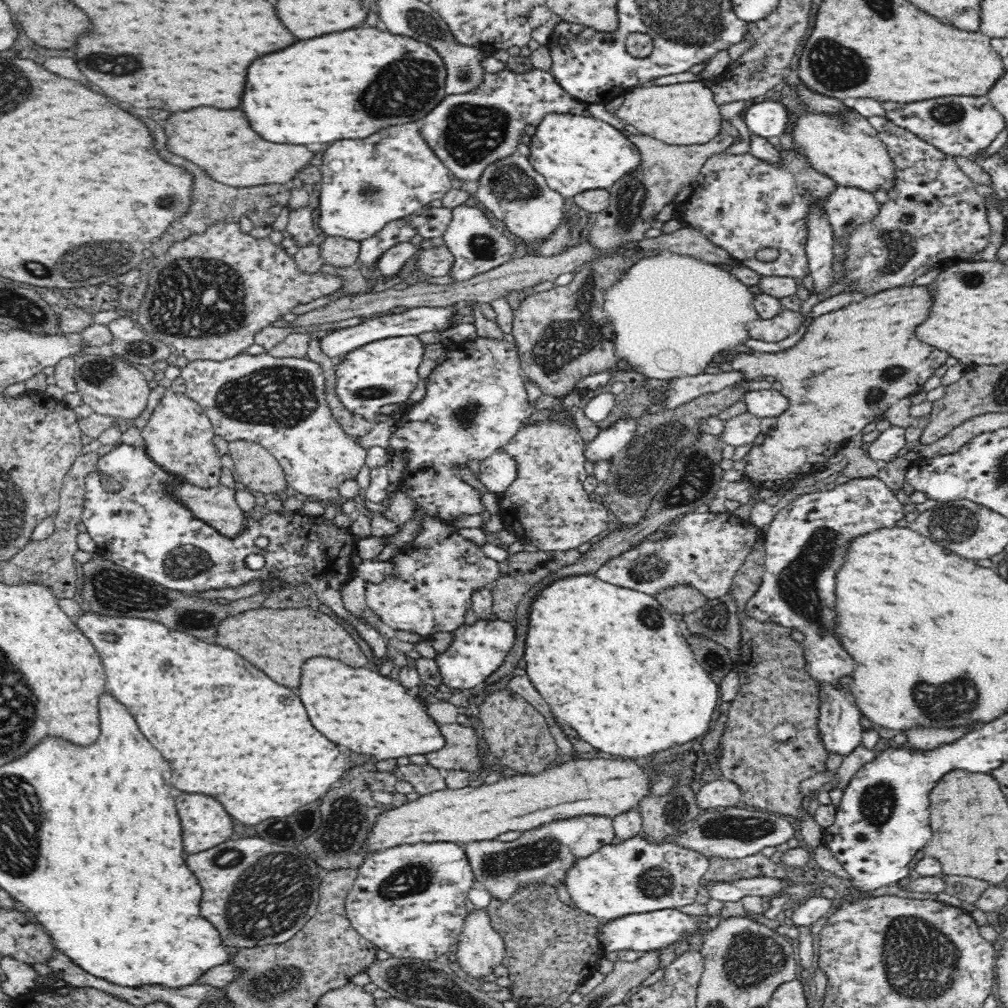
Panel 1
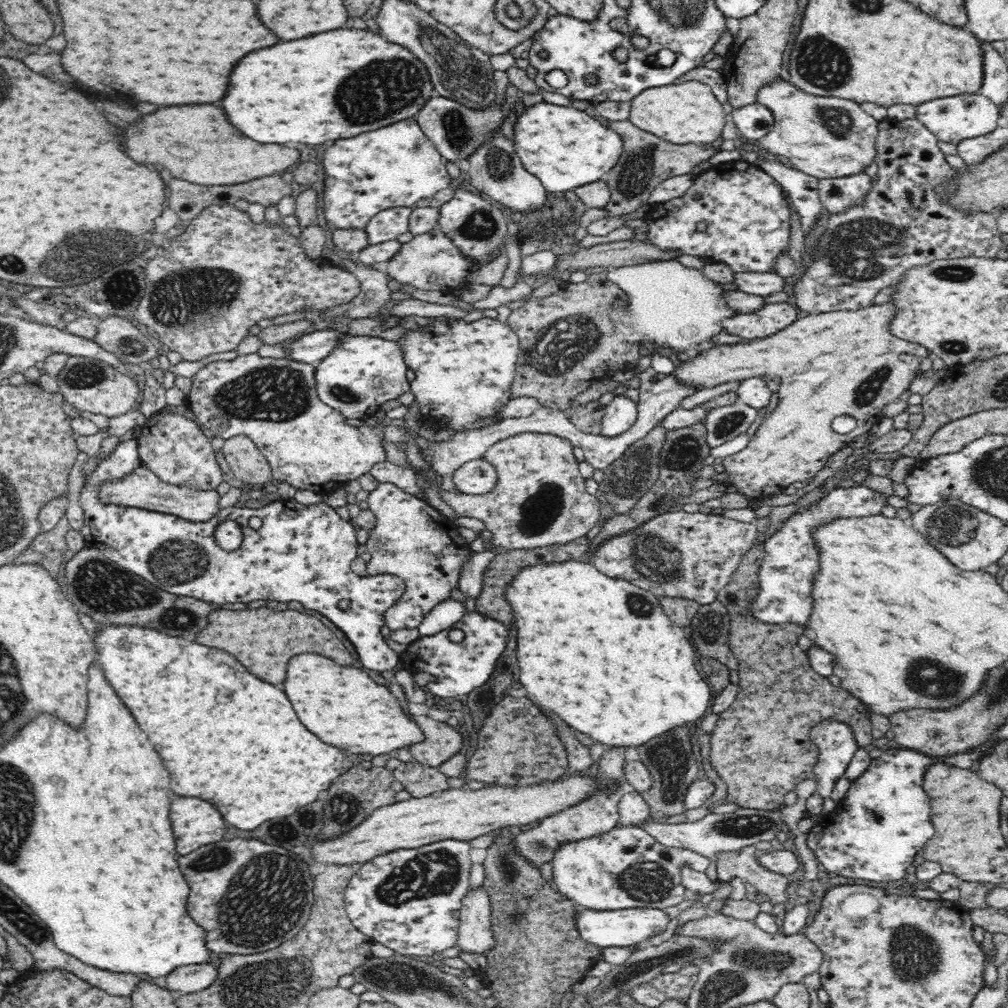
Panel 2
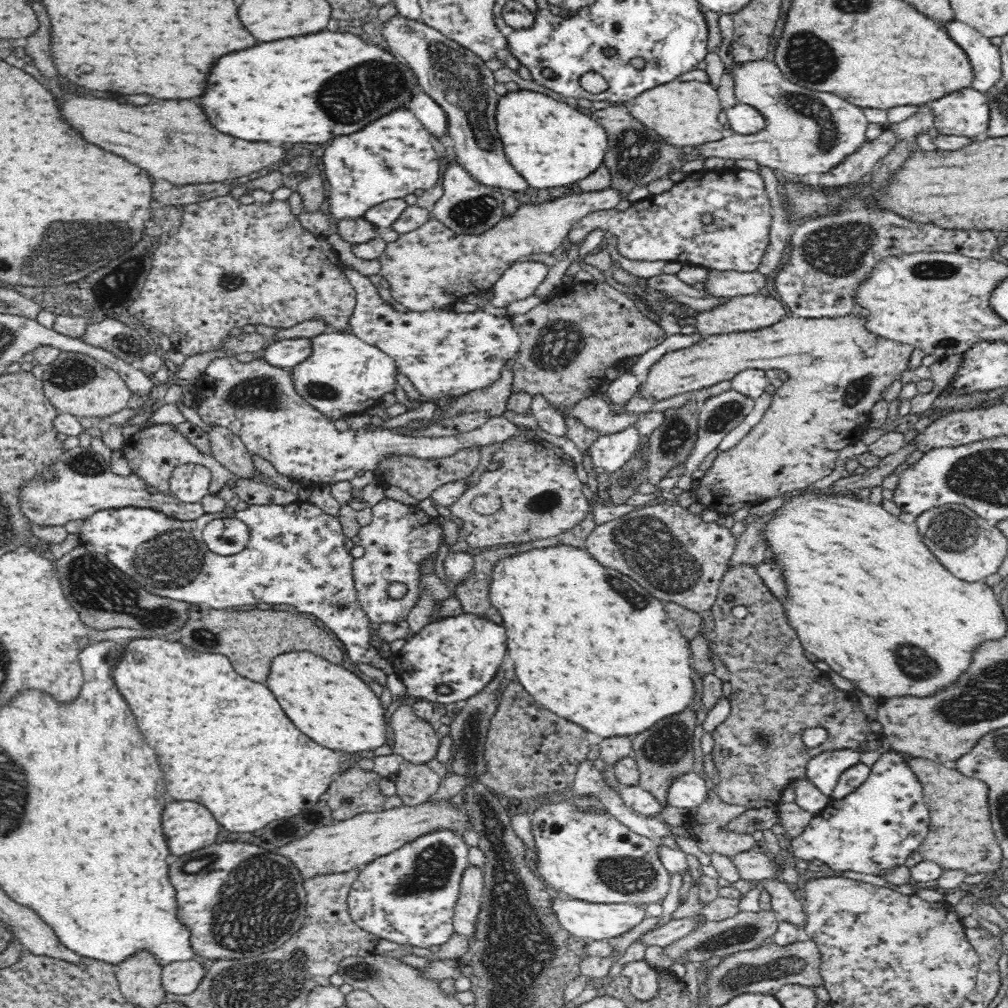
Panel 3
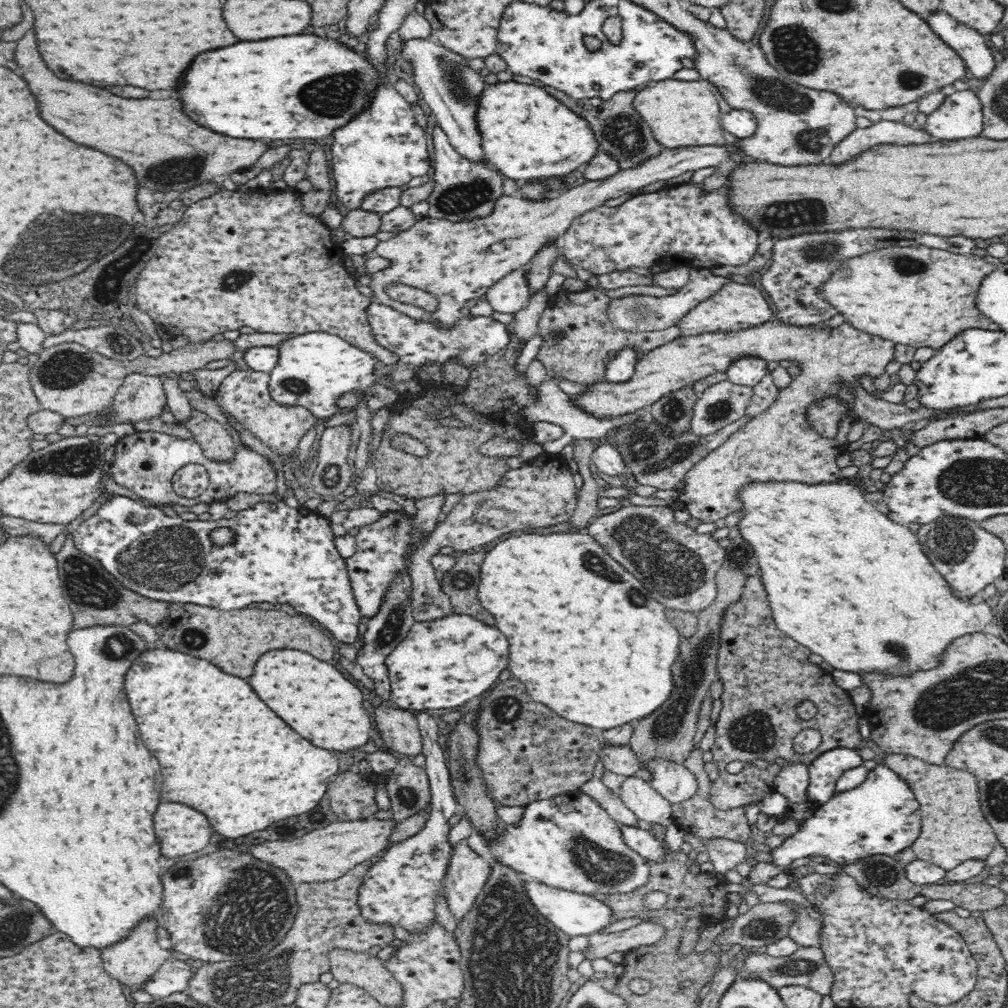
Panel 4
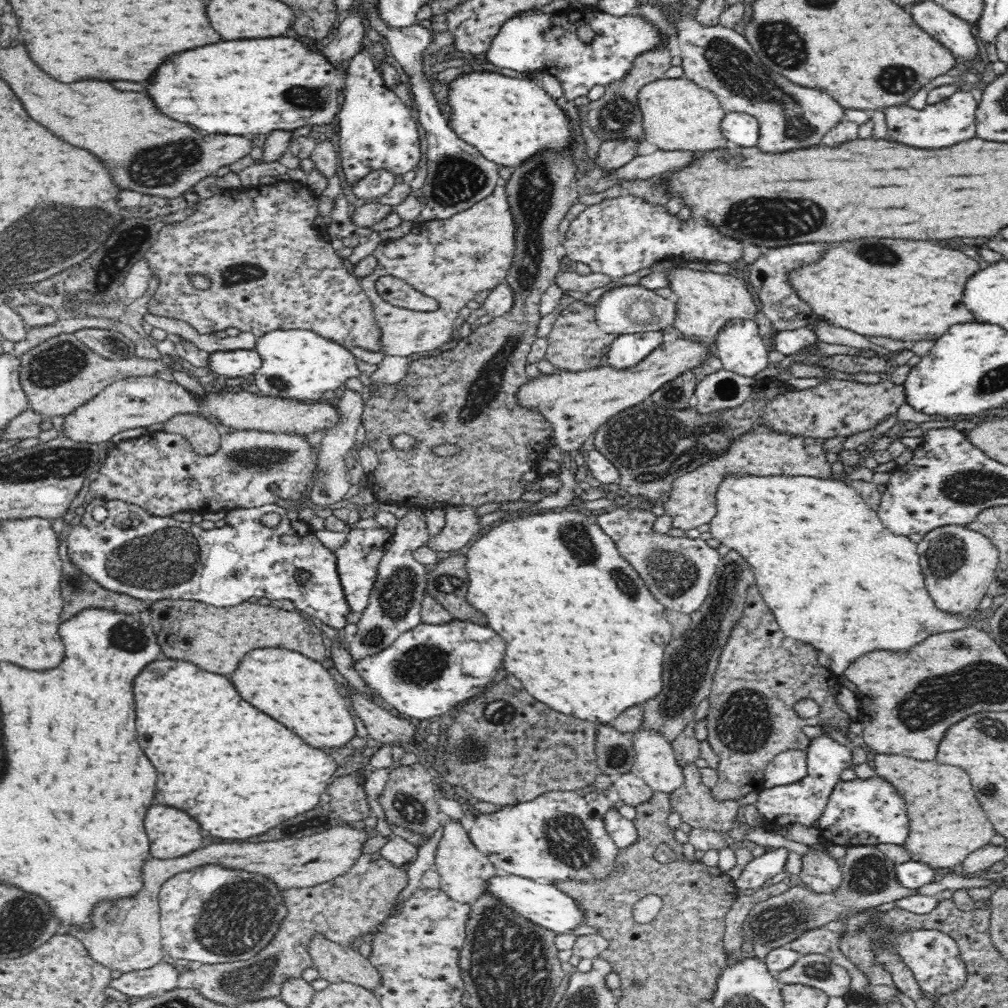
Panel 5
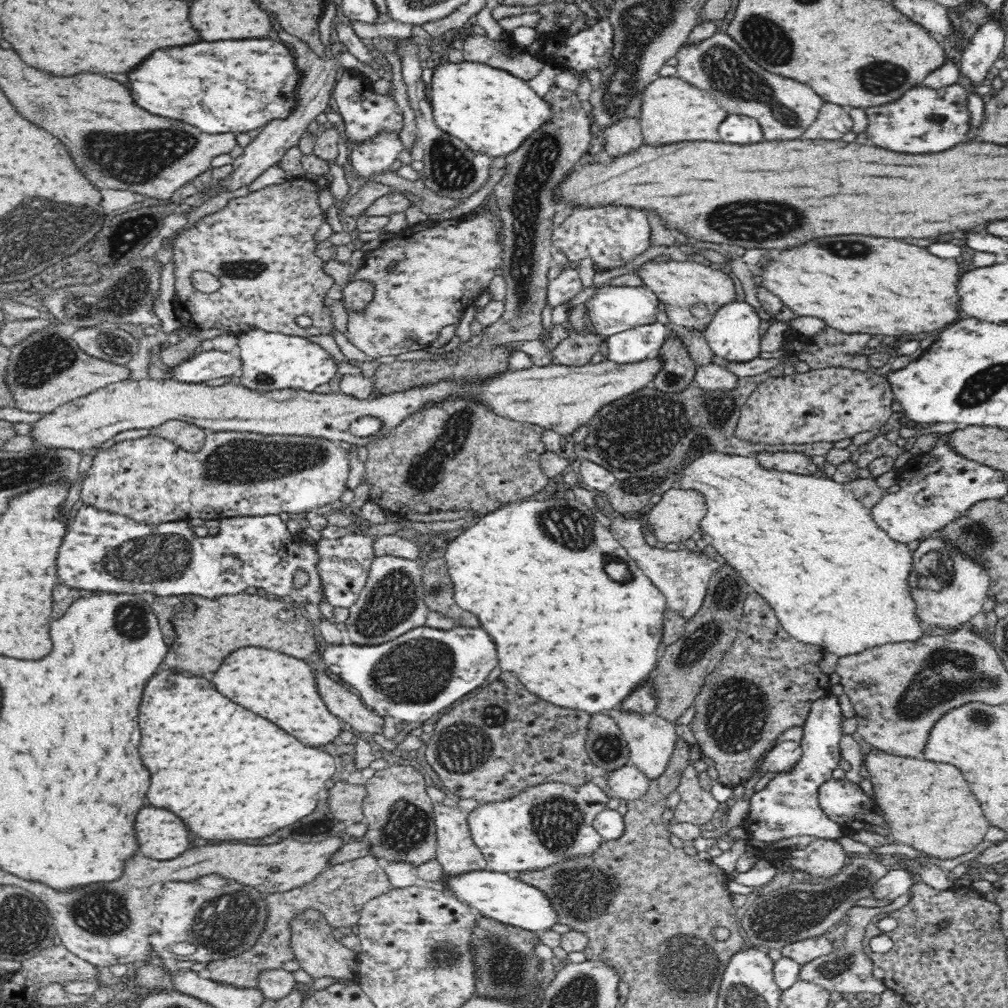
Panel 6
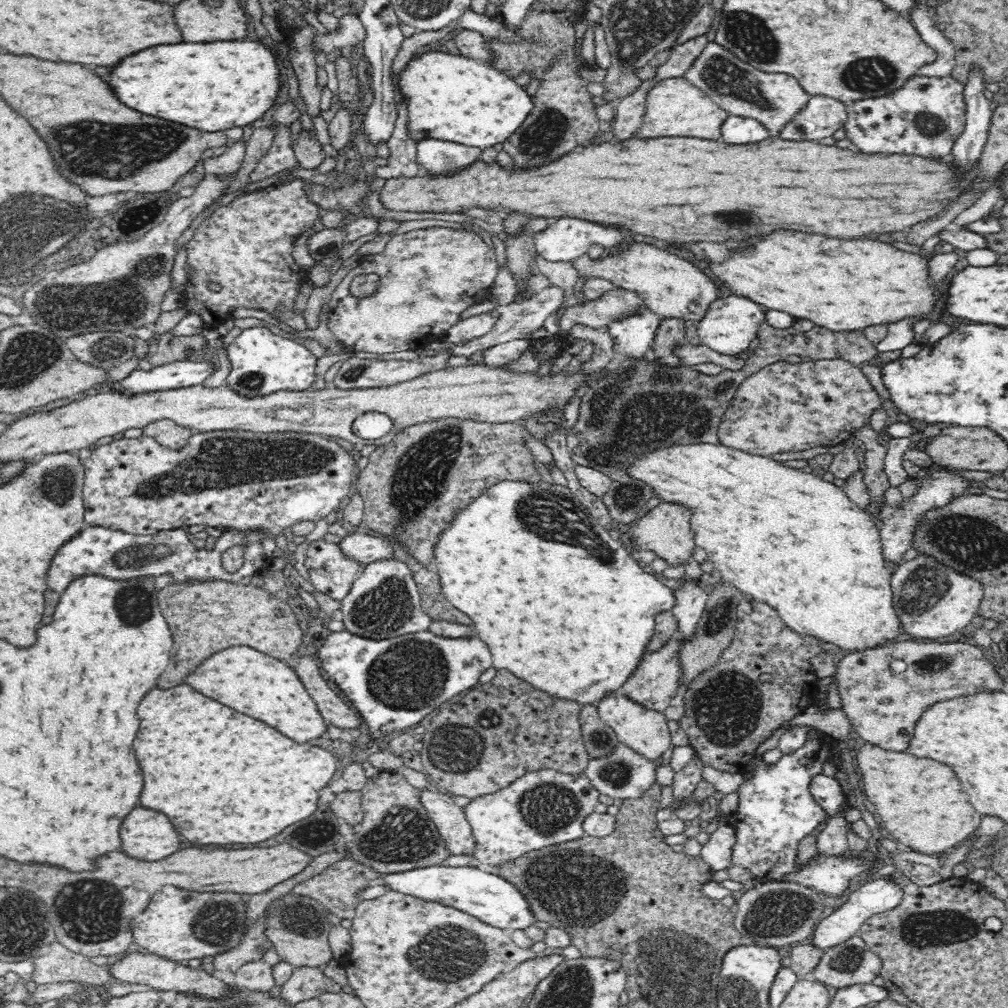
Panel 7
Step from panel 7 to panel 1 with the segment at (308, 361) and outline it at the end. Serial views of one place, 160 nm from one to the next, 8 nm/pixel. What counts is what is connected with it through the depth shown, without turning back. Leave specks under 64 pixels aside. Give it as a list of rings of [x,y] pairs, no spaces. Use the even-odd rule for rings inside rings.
[[[417,336],[384,338],[351,350],[334,365],[334,390],[347,411],[372,421],[386,404],[406,404],[410,394],[421,380],[418,366],[424,347]]]

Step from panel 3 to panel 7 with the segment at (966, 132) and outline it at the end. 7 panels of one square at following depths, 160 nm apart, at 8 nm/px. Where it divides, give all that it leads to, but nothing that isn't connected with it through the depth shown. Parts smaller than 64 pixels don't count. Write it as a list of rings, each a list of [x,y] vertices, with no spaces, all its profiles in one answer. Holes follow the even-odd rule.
[[[916,74],[911,76],[902,88],[898,88],[889,95],[846,104],[847,117],[843,124],[846,138],[860,152],[866,152],[866,154],[890,154],[890,152],[910,152],[912,154],[914,152],[916,156],[944,158],[946,154],[950,154],[958,136],[964,131],[966,122],[964,89],[965,85],[960,84],[951,75],[932,77]]]

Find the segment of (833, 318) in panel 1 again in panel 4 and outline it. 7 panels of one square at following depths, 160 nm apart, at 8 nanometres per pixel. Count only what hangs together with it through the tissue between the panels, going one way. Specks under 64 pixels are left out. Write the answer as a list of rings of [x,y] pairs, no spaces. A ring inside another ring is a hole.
[[[772,319],[764,324],[742,329],[734,332],[710,332],[694,336],[680,336],[676,340],[667,342],[650,352],[643,353],[635,366],[633,375],[624,382],[594,381],[586,385],[586,392],[573,399],[573,404],[582,411],[596,418],[616,418],[633,414],[643,409],[648,404],[654,404],[663,396],[692,385],[693,382],[710,376],[715,372],[726,372],[730,363],[737,361],[740,357],[756,356],[763,361],[791,360],[794,365],[801,368],[801,373],[794,377],[788,388],[779,389],[776,400],[771,406],[759,416],[750,419],[740,430],[731,434],[716,450],[706,455],[706,458],[694,464],[686,472],[684,487],[679,489],[679,497],[676,499],[676,507],[688,510],[691,518],[696,518],[698,522],[716,522],[720,518],[732,514],[741,509],[741,500],[737,497],[737,492],[748,483],[768,483],[778,482],[802,482],[806,484],[832,483],[841,481],[840,467],[836,465],[836,456],[846,452],[848,440],[846,439],[850,427],[856,423],[858,416],[855,410],[855,394],[849,392],[850,385],[860,383],[856,376],[867,374],[879,377],[885,373],[886,364],[894,360],[895,343],[891,340],[884,340],[881,336],[870,336],[864,332],[858,332],[852,328],[849,322],[844,322],[838,328],[819,328],[813,326],[792,326],[784,324],[779,320]],[[836,395],[844,405],[849,408],[849,414],[838,424],[838,432],[834,438],[822,438],[811,426],[809,426],[808,408],[817,400],[824,397]]]

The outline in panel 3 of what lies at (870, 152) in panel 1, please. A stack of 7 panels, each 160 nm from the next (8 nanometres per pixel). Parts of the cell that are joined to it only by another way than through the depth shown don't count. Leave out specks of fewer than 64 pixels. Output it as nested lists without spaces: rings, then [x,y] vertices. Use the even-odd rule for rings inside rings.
[[[760,59],[749,63],[733,63],[730,66],[730,74],[734,79],[734,94],[742,104],[748,104],[759,110],[765,120],[765,125],[760,132],[750,136],[733,136],[722,138],[720,141],[710,142],[704,145],[686,148],[684,161],[686,163],[693,160],[702,159],[706,161],[710,158],[754,160],[761,166],[769,167],[772,170],[788,170],[792,174],[816,174],[816,172],[830,172],[836,164],[840,164],[844,158],[850,158],[854,152],[858,152],[867,140],[866,126],[870,122],[866,118],[861,107],[850,104],[838,95],[831,92],[814,92],[798,84],[790,82],[783,72],[778,68],[775,61]]]

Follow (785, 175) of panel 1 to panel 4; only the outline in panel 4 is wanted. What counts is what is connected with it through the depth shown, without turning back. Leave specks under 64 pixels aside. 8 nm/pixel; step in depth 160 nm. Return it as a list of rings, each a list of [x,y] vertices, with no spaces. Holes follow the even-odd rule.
[[[702,183],[697,185],[680,184],[662,188],[652,193],[635,195],[624,204],[608,208],[600,206],[577,216],[561,236],[559,245],[562,256],[575,268],[590,271],[592,275],[626,271],[632,267],[649,269],[653,266],[669,265],[671,268],[710,269],[733,266],[744,267],[756,254],[762,236],[741,216],[734,213],[726,188],[718,188],[706,194]]]

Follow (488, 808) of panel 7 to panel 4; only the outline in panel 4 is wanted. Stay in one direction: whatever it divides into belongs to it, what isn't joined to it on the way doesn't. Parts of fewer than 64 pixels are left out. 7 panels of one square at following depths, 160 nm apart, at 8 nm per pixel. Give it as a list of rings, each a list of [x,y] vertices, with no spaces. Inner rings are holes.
[[[580,790],[525,805],[521,820],[515,824],[503,824],[502,831],[493,841],[486,841],[484,835],[475,830],[464,842],[489,863],[499,862],[516,872],[528,874],[532,879],[538,878],[538,882],[548,886],[594,898],[634,892],[635,888],[645,885],[649,879],[648,860],[622,840],[619,823],[602,808],[602,805]]]

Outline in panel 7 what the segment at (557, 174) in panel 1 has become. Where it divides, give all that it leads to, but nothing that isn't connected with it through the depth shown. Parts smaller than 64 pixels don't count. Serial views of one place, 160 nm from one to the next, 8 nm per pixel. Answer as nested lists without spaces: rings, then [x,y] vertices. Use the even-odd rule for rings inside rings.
[[[426,51],[414,55],[399,72],[398,94],[405,98],[407,106],[408,137],[418,144],[427,138],[446,140],[447,142],[464,144],[468,147],[488,148],[496,144],[504,144],[510,140],[517,128],[534,108],[532,97],[518,85],[512,77],[480,59],[472,59],[464,55],[454,55],[442,51]]]

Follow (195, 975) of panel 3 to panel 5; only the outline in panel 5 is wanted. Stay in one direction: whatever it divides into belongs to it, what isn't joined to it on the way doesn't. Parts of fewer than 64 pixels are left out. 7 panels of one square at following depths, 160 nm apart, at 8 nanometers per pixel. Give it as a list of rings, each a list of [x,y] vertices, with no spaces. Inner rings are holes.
[[[162,961],[152,968],[122,973],[119,978],[112,979],[109,986],[126,996],[150,997],[175,989],[182,971],[175,964]]]

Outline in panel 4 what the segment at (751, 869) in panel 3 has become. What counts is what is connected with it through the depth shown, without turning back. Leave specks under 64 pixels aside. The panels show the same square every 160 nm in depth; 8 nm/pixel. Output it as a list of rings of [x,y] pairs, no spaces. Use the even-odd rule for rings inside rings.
[[[712,837],[703,839],[709,860],[714,865],[714,872],[723,875],[728,870],[734,870],[734,867],[741,862],[747,861],[747,848],[745,843],[728,840],[724,837]]]

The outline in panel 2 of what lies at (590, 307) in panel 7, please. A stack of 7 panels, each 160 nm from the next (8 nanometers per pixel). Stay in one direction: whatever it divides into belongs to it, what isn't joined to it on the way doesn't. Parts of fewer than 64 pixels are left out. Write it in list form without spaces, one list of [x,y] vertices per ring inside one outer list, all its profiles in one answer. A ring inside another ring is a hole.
[[[740,272],[734,274],[736,291],[754,296],[768,296],[786,288],[785,278],[773,272]]]

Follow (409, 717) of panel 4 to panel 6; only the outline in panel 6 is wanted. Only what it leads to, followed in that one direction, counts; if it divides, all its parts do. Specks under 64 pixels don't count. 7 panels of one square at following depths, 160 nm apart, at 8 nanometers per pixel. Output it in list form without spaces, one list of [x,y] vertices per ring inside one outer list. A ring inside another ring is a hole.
[[[316,672],[316,684],[326,708],[330,708],[334,716],[366,735],[384,732],[384,717],[370,710],[356,694],[348,692],[322,672]]]

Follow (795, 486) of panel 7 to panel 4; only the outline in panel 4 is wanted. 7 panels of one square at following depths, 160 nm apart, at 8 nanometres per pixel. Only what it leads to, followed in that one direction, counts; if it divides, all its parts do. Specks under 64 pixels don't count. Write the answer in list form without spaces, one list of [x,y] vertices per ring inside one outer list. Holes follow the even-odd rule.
[[[844,480],[832,483],[806,484],[802,482],[748,483],[737,492],[741,500],[744,516],[738,522],[740,535],[756,553],[760,570],[761,581],[765,586],[769,607],[772,610],[777,628],[788,635],[796,643],[808,648],[811,653],[820,655],[830,669],[846,670],[856,674],[870,674],[872,671],[881,672],[887,676],[912,676],[916,670],[924,671],[934,668],[940,662],[942,650],[952,644],[954,640],[964,635],[982,632],[986,626],[995,622],[995,612],[981,599],[980,596],[963,598],[954,593],[953,588],[947,584],[945,578],[933,567],[930,559],[922,550],[916,534],[910,527],[898,524],[889,519],[889,516],[880,513],[876,507],[865,499],[863,489]]]

